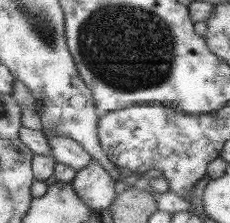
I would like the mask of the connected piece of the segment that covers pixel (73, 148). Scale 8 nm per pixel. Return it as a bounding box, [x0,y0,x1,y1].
[42,129,93,172]

